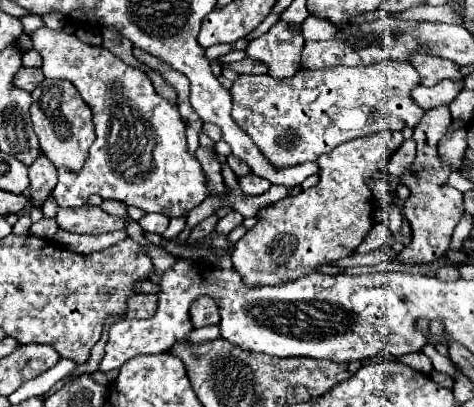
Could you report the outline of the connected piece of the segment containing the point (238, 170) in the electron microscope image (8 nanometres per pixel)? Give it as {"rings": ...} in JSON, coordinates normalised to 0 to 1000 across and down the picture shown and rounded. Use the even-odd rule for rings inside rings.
{"rings":[[[492,378],[479,383],[479,403],[487,408],[487,418],[496,423],[496,432],[521,432],[530,423],[530,413],[508,393],[508,388],[496,388]]]}

